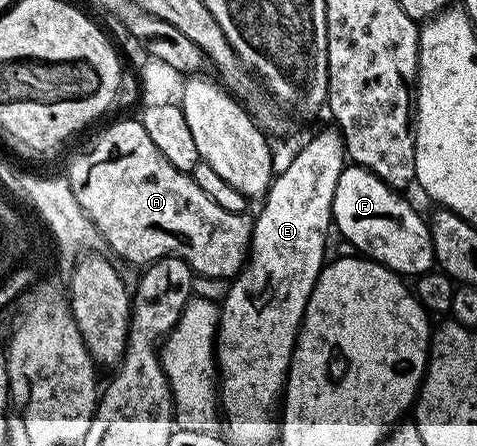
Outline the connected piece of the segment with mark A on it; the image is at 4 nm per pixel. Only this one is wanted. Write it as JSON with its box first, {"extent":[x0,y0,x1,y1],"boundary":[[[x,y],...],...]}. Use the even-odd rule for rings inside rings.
{"extent":[65,118,252,281],"boundary":[[[138,118],[123,119],[105,128],[99,140],[68,165],[65,176],[77,203],[99,231],[106,250],[116,260],[146,265],[172,255],[185,261],[195,275],[228,281],[243,270],[247,252],[251,250],[252,216],[241,211],[221,209],[221,205],[213,202],[188,172],[173,169],[173,165],[165,161],[161,149],[153,145]]]}

